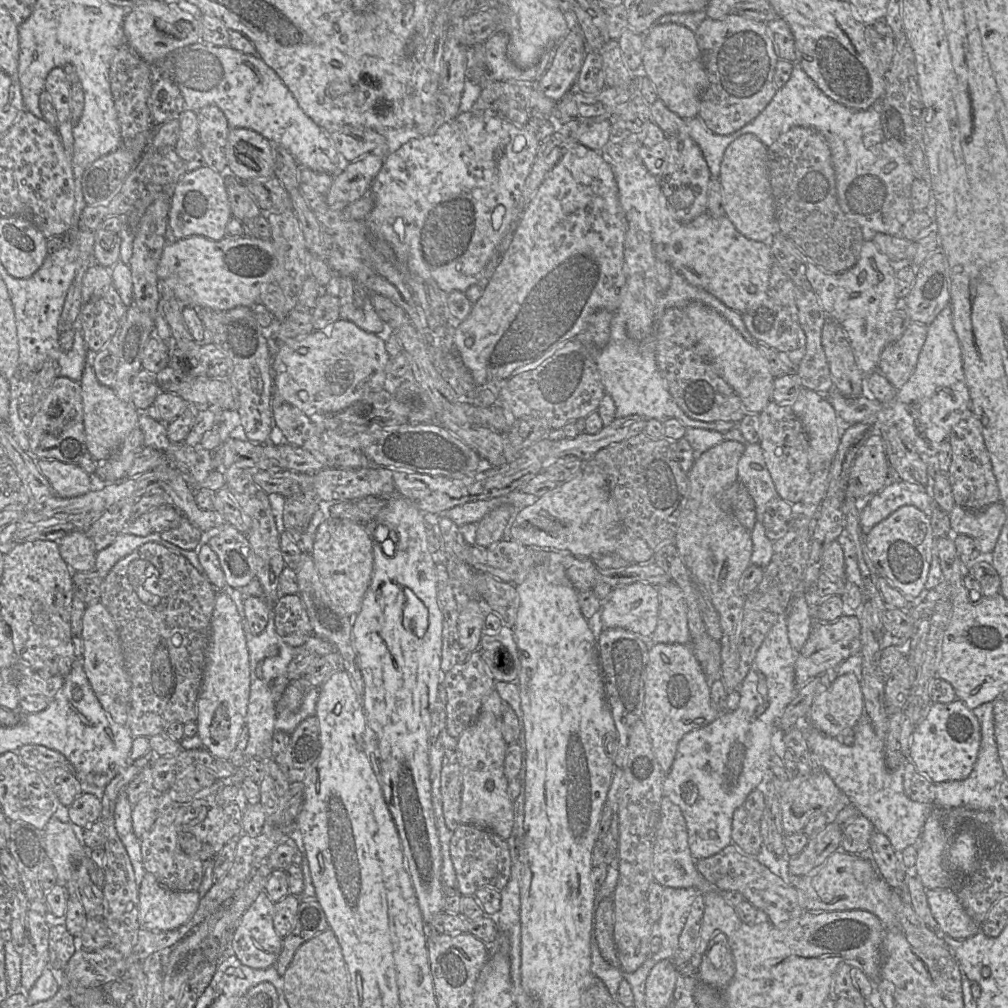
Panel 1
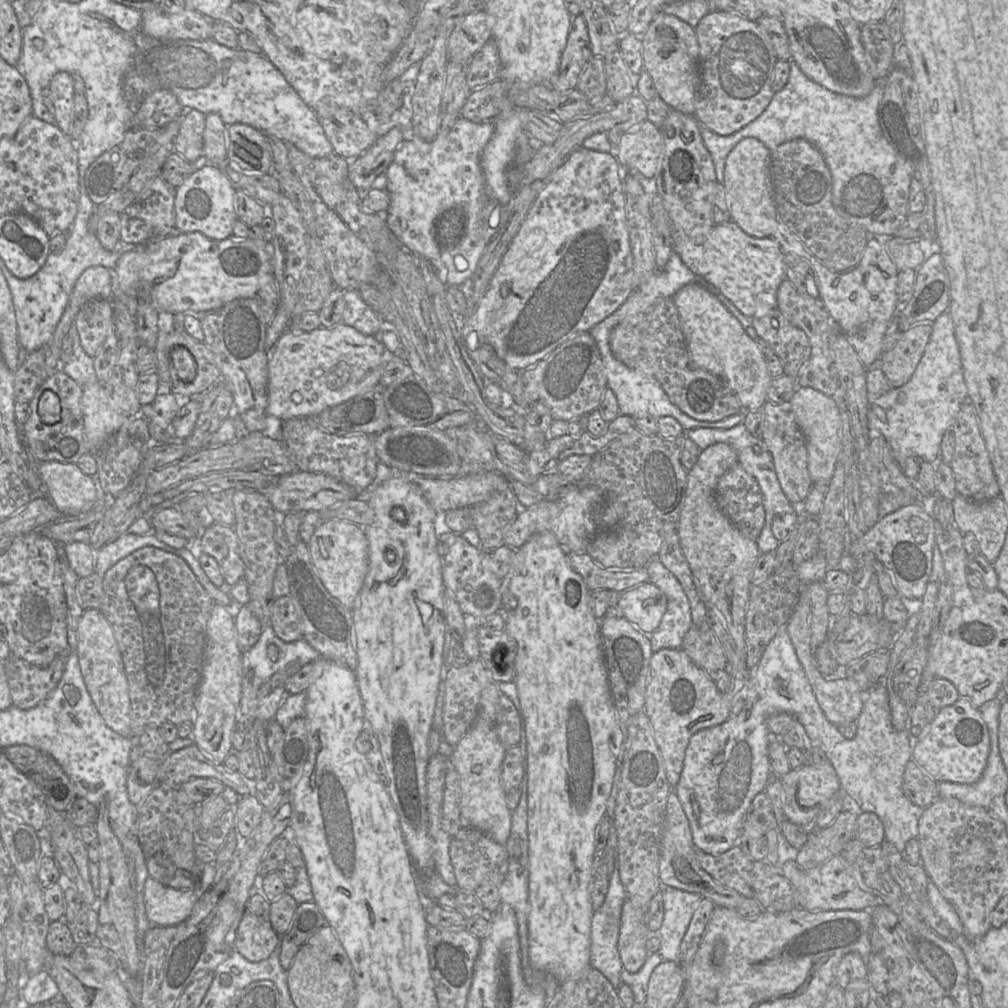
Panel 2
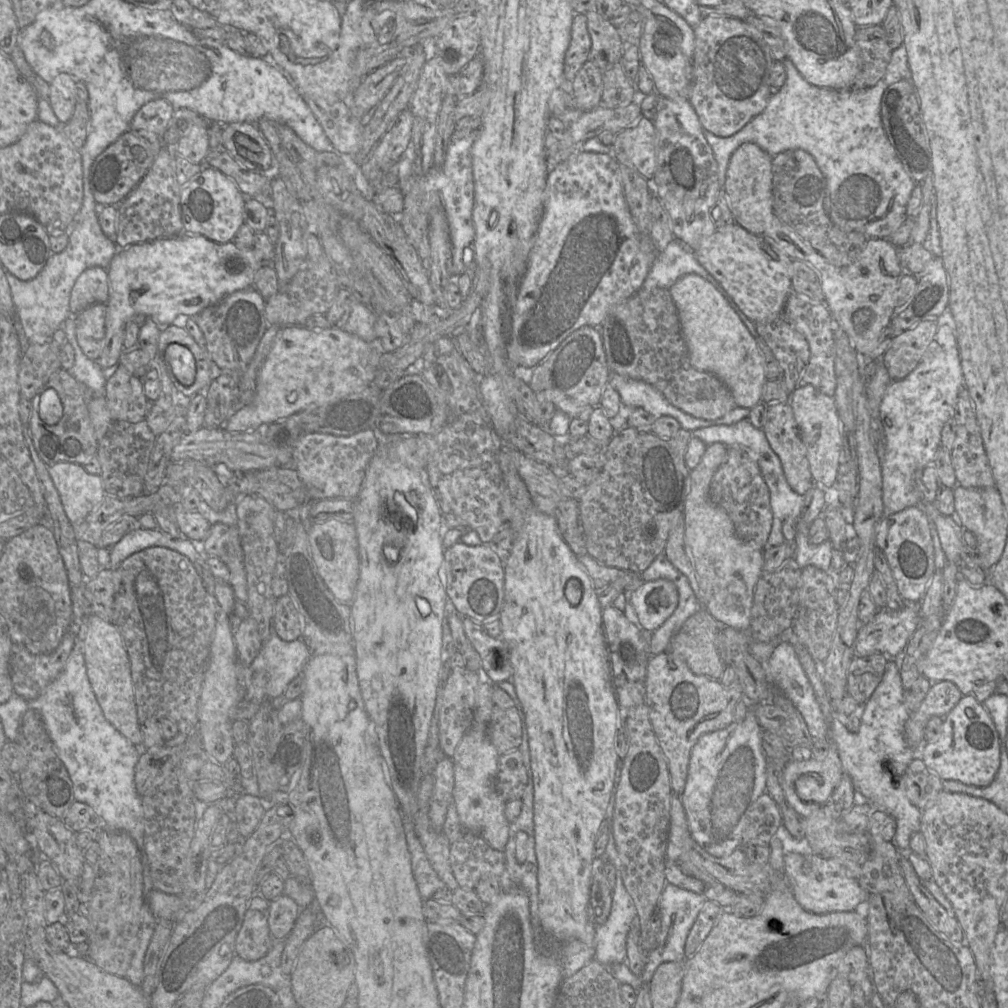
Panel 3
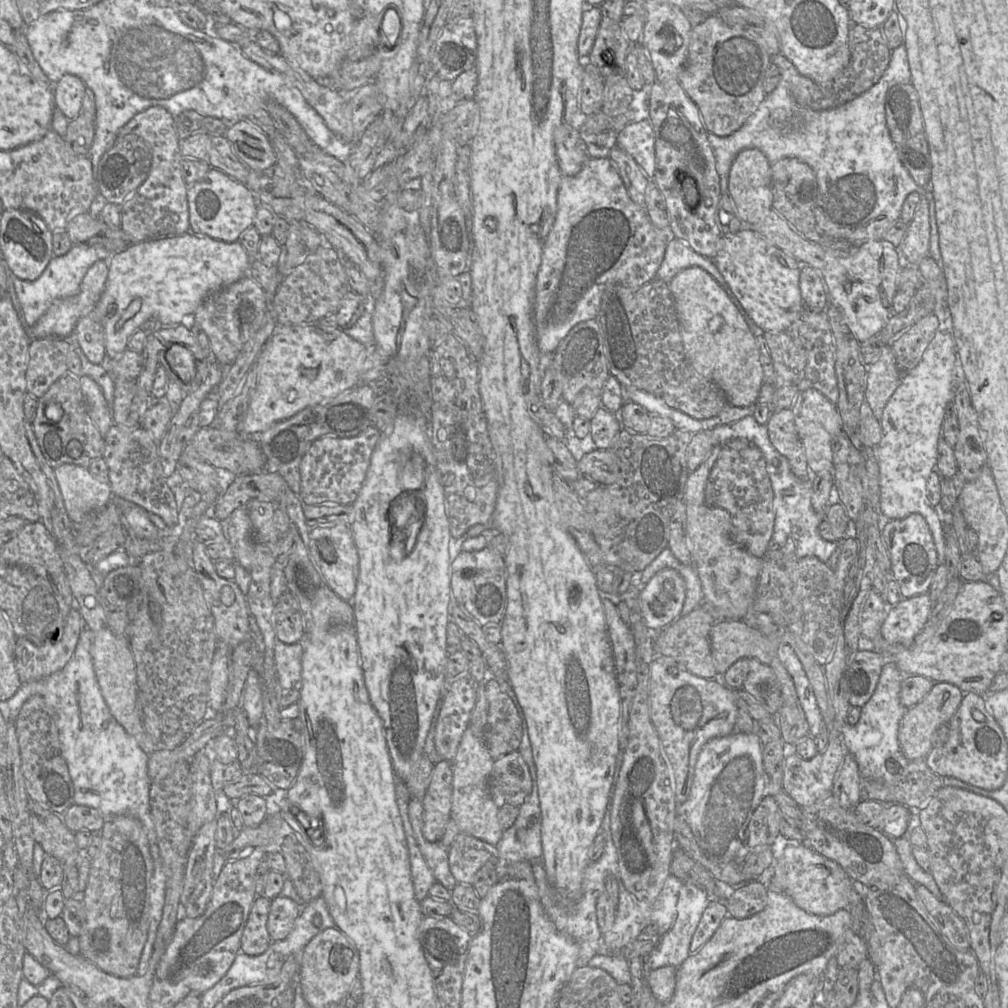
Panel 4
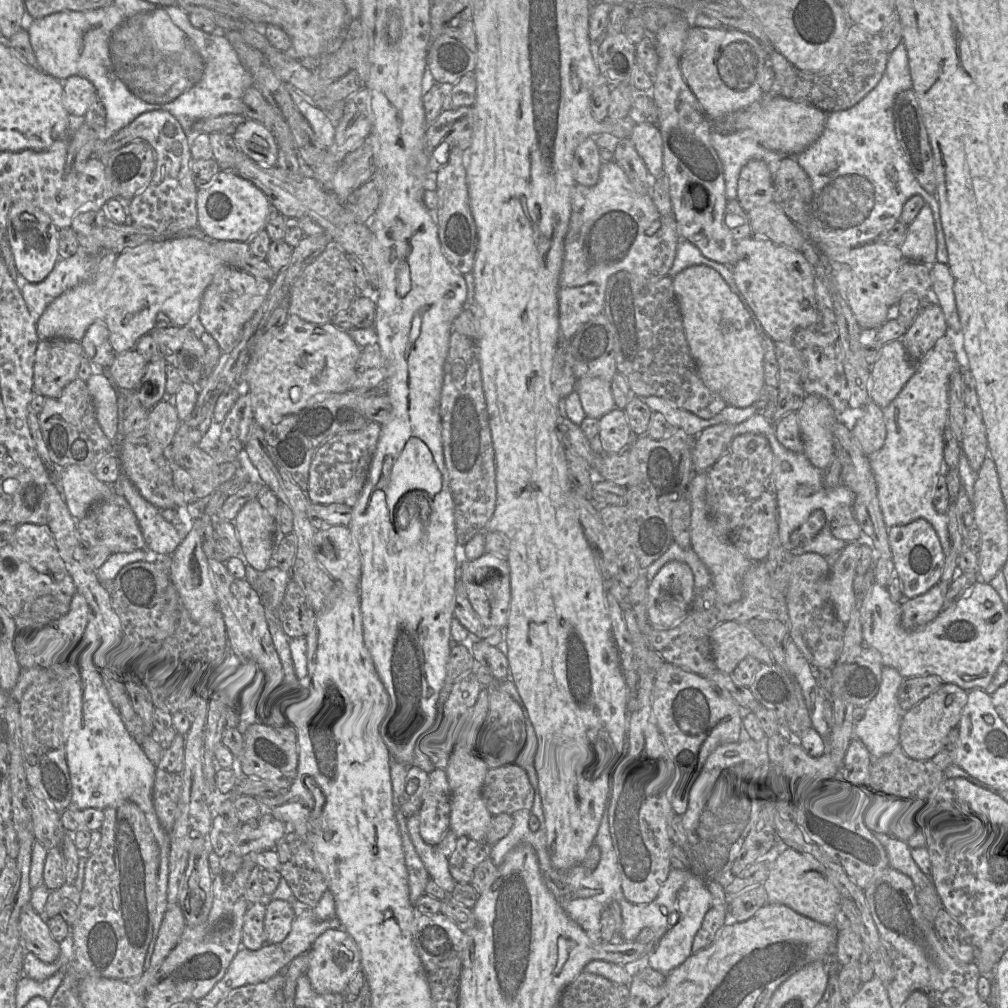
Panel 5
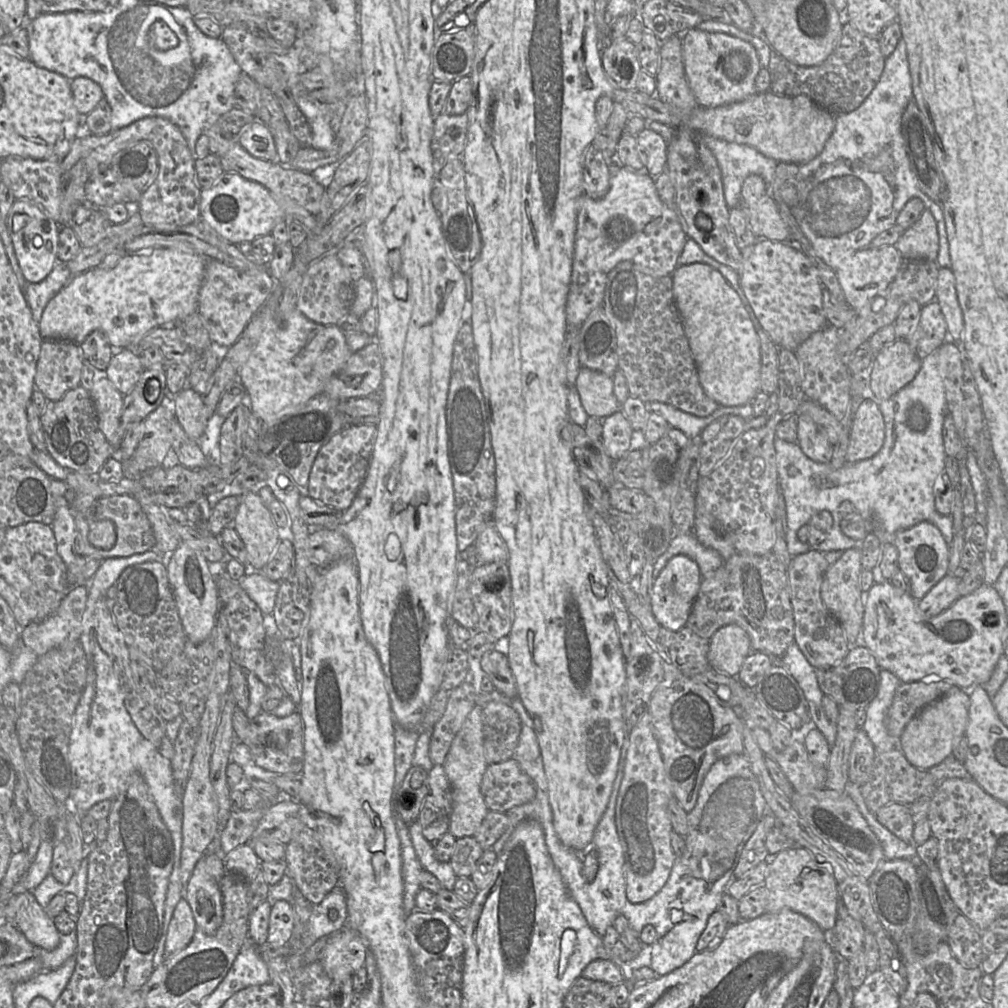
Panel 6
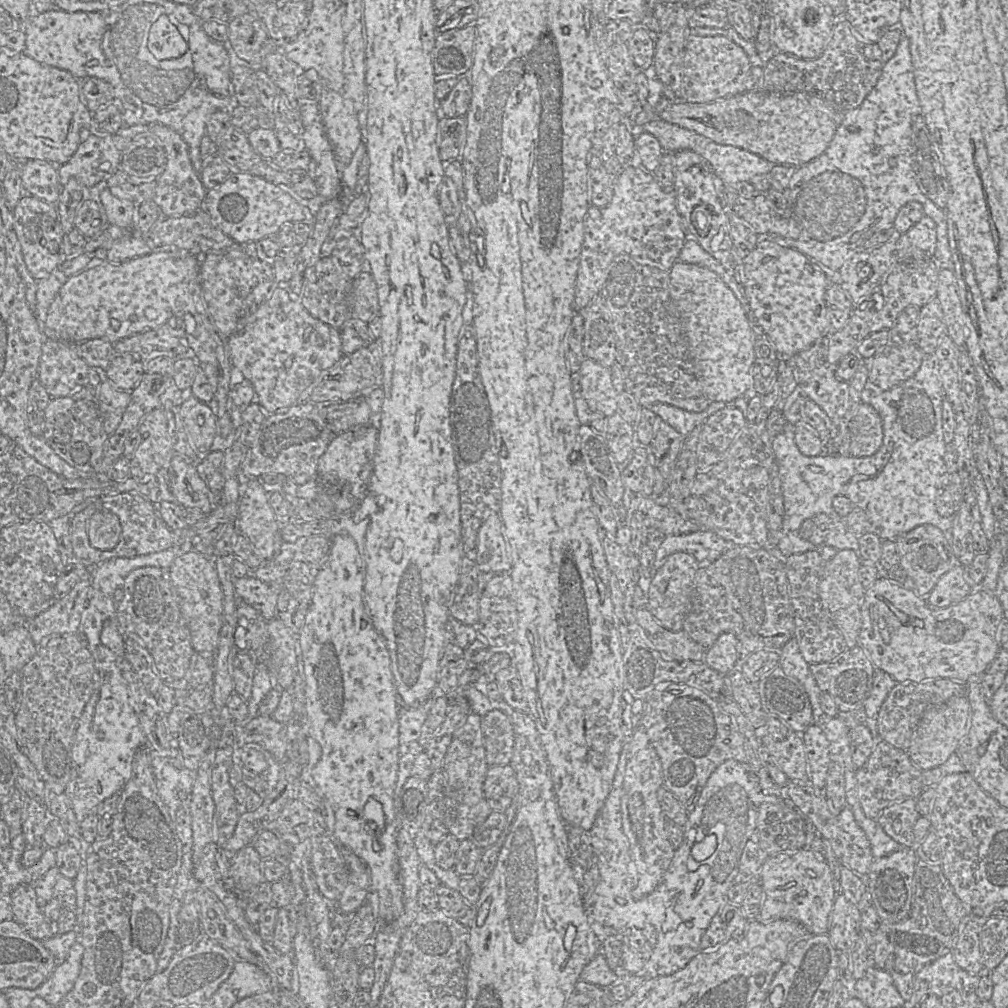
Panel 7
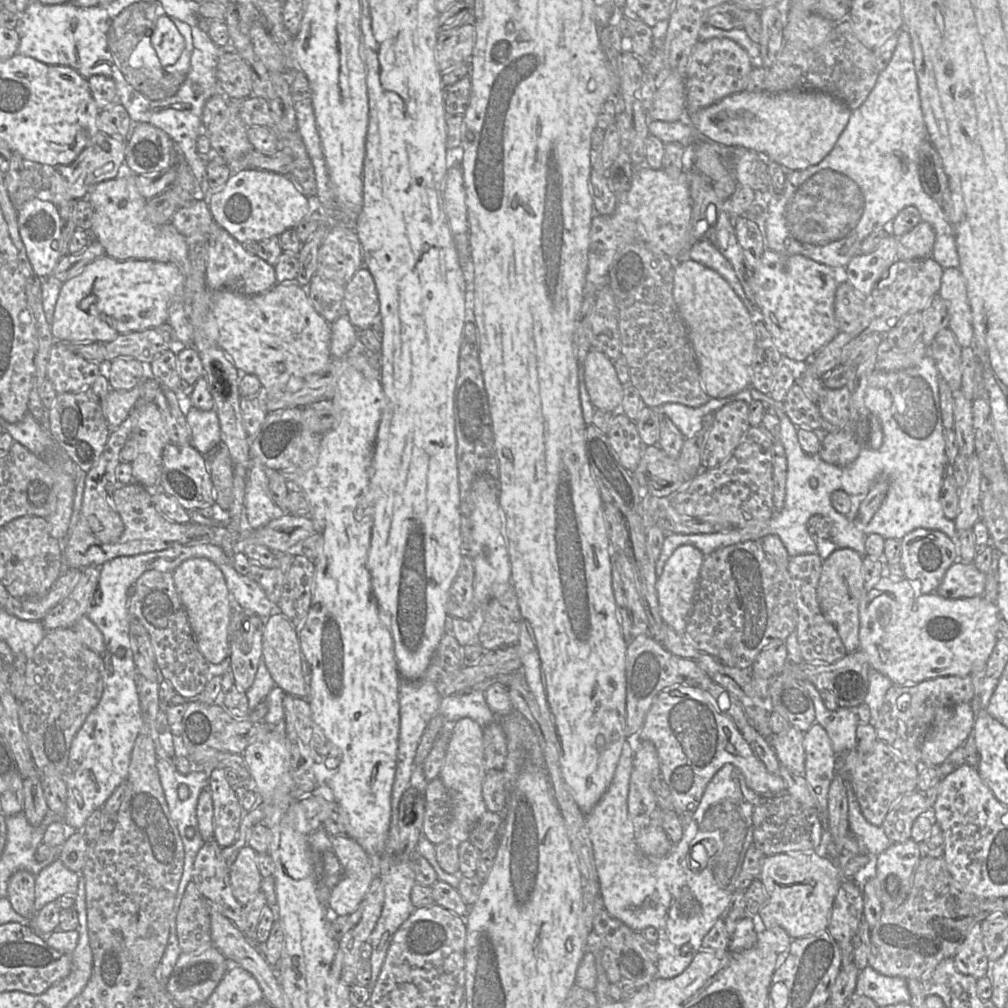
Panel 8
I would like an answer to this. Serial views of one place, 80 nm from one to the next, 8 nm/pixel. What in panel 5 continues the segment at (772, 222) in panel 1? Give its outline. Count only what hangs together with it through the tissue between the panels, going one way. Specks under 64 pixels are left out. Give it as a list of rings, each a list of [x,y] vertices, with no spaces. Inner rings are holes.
[[[753,159],[742,167],[736,200],[746,213],[773,201],[773,177],[764,161]]]

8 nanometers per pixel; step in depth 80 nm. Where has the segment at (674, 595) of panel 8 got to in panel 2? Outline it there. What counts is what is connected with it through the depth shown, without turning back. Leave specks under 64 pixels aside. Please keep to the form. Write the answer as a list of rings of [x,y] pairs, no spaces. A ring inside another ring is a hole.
[[[649,581],[621,593],[617,604],[619,615],[648,638],[658,628],[666,608],[665,595]]]

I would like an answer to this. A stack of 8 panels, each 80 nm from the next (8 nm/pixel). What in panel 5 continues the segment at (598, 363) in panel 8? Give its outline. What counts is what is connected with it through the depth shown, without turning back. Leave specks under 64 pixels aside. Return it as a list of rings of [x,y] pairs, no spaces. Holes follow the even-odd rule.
[[[586,376],[576,380],[575,390],[589,418],[600,419],[615,408],[610,382]]]

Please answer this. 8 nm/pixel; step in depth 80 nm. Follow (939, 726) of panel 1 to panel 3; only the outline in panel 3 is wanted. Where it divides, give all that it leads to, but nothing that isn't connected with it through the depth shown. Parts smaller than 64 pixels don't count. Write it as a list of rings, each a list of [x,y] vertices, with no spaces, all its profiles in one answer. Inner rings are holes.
[[[962,695],[956,706],[943,718],[938,738],[922,746],[920,758],[941,780],[958,780],[973,786],[990,785],[1000,766],[1000,739],[982,703],[973,695]]]

